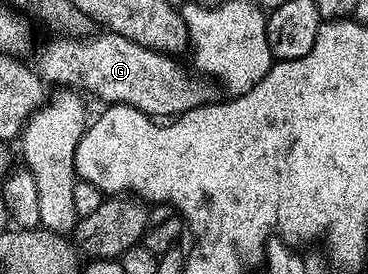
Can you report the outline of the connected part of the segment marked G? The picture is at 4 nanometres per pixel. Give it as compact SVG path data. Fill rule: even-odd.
M110 31L102 32L97 37L55 37L57 39L45 44L38 53L34 68L37 74L46 84L59 84L59 87L68 87L77 91L85 89L93 96L103 100L104 104L127 104L132 108L139 109L150 118L171 119L190 111L195 107L202 107L207 103L214 102L217 98L218 86L208 78L185 73L179 69L179 65L172 56L164 52L155 51L147 46L141 46L121 34Z

